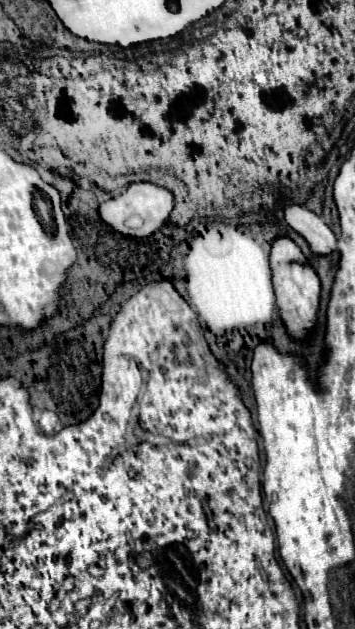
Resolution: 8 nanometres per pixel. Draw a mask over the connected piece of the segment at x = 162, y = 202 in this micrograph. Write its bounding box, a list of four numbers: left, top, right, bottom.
[99,183,175,237]

